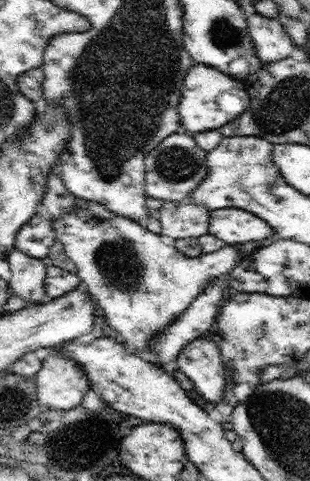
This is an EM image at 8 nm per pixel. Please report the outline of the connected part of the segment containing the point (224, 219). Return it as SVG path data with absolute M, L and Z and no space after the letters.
M224 208L210 211L208 234L222 239L226 244L260 241L275 236L274 228L250 211Z

